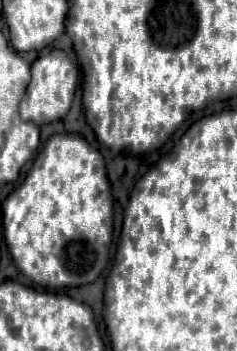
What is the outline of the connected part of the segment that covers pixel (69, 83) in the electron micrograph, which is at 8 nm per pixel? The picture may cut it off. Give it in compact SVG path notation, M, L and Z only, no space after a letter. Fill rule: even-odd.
M54 49L48 55L38 57L32 63L32 79L26 87L26 95L20 101L20 117L24 121L32 121L36 125L44 125L44 123L62 119L72 105L76 81L78 81L78 67L68 59L68 55L62 49Z

